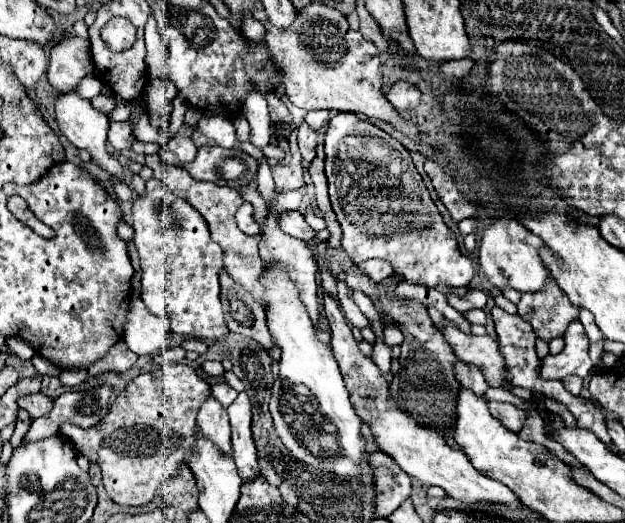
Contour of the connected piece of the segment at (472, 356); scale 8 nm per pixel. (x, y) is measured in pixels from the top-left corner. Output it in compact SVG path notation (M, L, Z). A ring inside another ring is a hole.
M443 318L441 334L451 344L459 360L479 366L485 374L485 380L493 388L501 388L505 380L505 360L497 348L497 340L491 336L473 336L465 334L455 322Z

